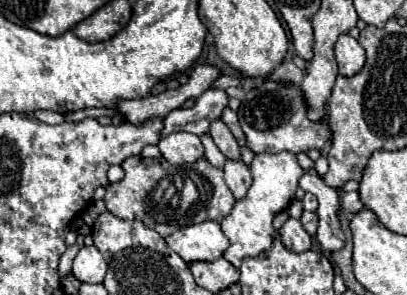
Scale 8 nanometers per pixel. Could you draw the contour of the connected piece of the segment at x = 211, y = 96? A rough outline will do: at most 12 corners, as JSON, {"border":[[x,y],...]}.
{"border":[[209,88],[189,110],[177,108],[163,118],[161,138],[173,132],[209,130],[229,98]]}

